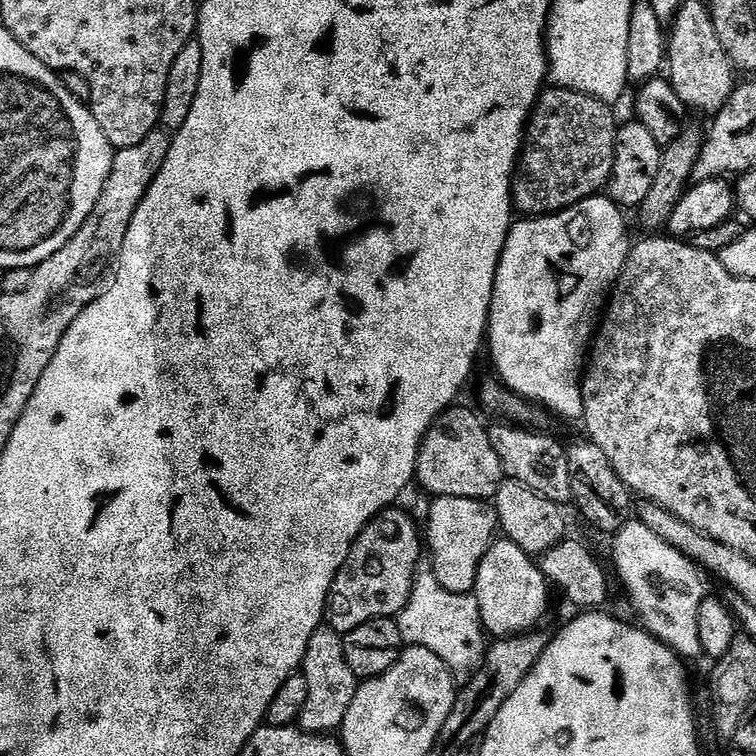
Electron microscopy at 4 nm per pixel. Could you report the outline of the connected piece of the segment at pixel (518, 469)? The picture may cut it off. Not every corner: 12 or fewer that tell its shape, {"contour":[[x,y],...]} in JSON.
{"contour":[[496,422],[507,479],[550,502],[573,499],[568,448],[544,430]]}

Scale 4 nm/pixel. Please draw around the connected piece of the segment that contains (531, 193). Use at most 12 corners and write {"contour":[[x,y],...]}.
{"contour":[[541,91],[512,181],[528,218],[607,189],[604,101]]}

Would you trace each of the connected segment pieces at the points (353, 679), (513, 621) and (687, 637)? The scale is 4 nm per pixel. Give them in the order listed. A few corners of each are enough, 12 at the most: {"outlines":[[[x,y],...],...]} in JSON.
{"outlines":[[[321,626],[304,655],[299,727],[335,733],[358,678],[344,636]],[[495,539],[474,589],[485,633],[535,629],[550,585],[512,540]],[[630,519],[612,558],[641,625],[700,658],[706,589],[687,556]]]}

